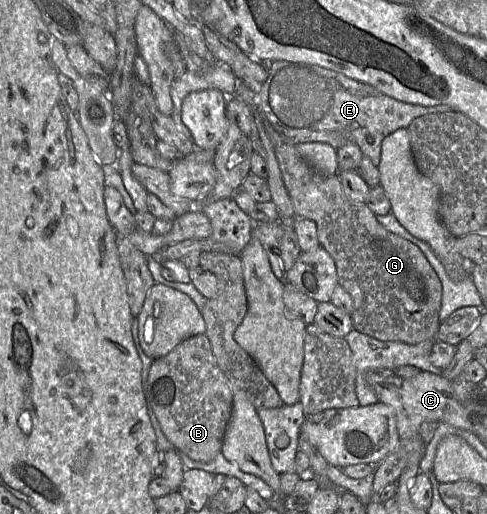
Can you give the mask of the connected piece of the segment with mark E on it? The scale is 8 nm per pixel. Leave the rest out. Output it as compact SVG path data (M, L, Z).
M274 60L268 71L267 80L259 87L252 88L256 90L258 106L283 141L290 144L323 142L336 150L347 143L355 143L363 156L368 157L376 167L381 159L381 143L386 136L397 129L407 129L415 118L422 115L455 111L448 105L422 106L405 103L367 84L317 65Z

